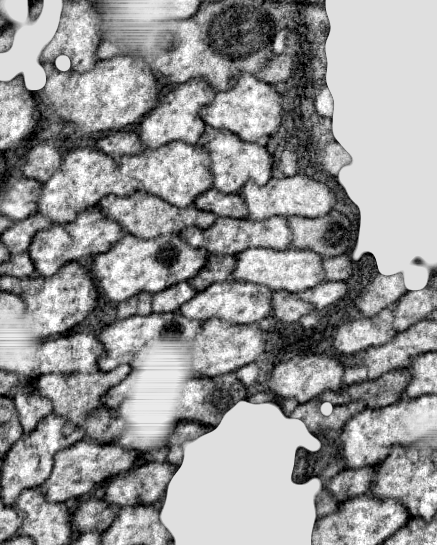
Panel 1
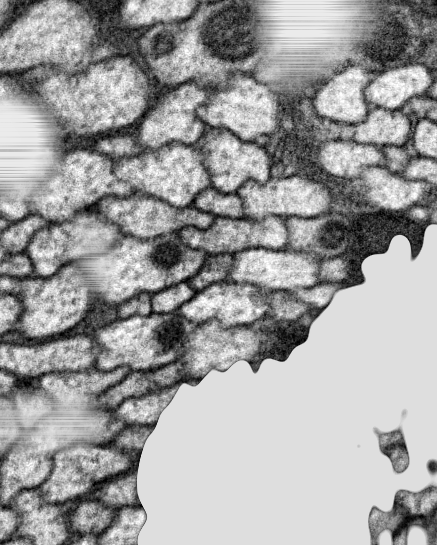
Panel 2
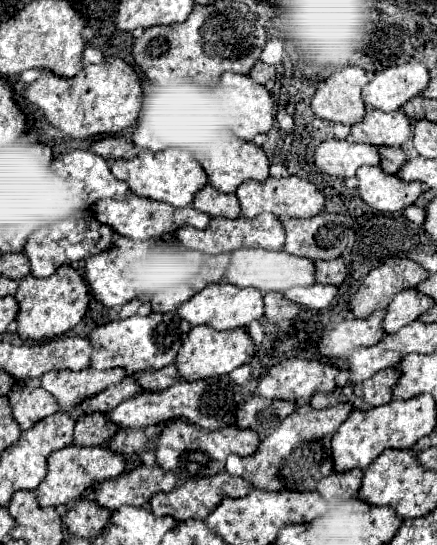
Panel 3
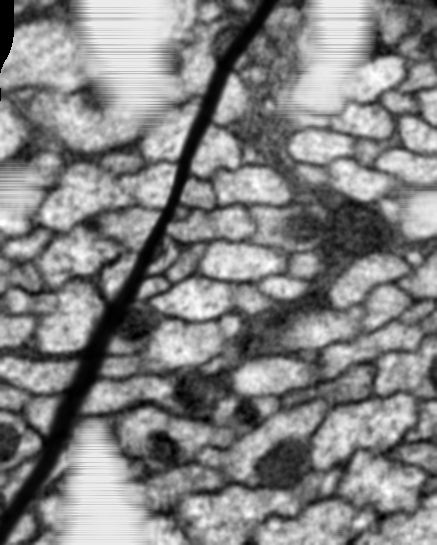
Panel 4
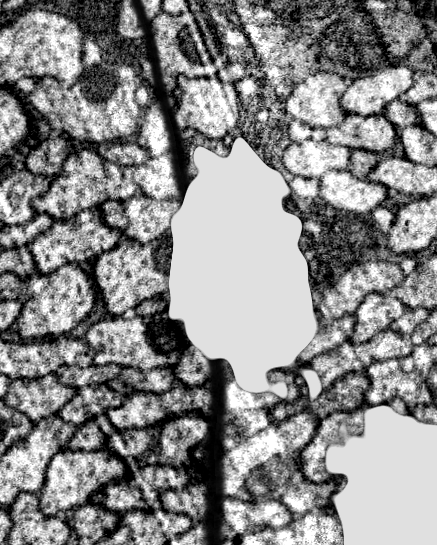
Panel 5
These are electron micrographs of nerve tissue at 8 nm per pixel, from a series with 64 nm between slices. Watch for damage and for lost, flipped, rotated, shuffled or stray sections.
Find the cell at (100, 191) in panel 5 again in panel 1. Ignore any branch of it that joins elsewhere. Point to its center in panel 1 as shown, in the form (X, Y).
(86, 175)

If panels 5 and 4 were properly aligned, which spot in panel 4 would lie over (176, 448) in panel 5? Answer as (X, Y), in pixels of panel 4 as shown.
(129, 439)

